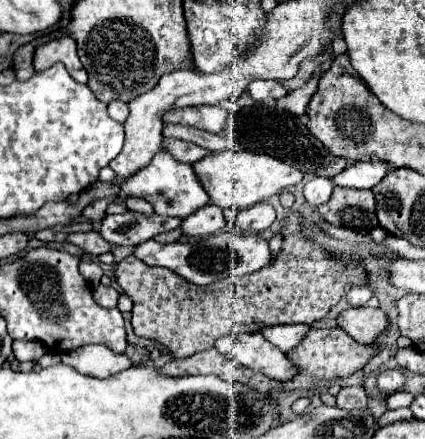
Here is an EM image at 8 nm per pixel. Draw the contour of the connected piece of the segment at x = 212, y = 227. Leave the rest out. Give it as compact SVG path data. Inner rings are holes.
M209 203L203 209L189 215L187 219L183 219L181 231L185 237L207 237L219 233L223 227L225 227L223 209Z

